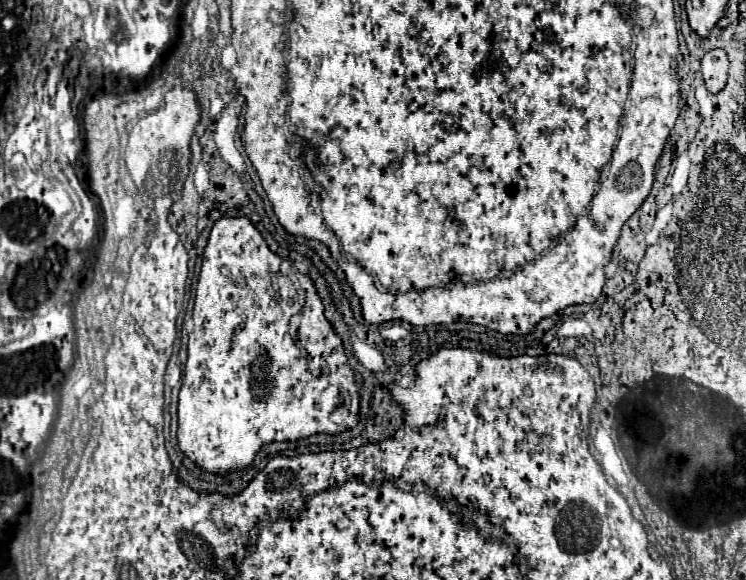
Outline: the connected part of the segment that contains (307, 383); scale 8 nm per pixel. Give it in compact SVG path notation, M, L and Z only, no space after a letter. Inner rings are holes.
M219 218L213 224L203 252L193 308L195 328L189 334L183 386L179 390L177 444L189 460L215 476L249 466L263 444L293 442L311 434L339 434L359 422L361 396L343 340L325 318L325 306L313 280L307 278L307 290L295 290L293 284L285 286L285 276L279 274L281 262L281 256L269 250L265 238L249 218ZM261 370L273 388L263 392L263 398L255 398L251 388L255 374ZM335 410L345 412L341 424L329 418Z

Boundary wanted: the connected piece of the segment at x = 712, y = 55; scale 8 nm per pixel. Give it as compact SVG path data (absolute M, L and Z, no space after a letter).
M709 50L701 60L701 72L705 80L705 88L713 94L721 92L727 84L727 54L723 50Z

